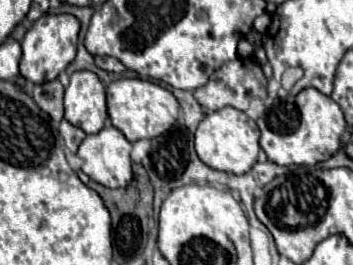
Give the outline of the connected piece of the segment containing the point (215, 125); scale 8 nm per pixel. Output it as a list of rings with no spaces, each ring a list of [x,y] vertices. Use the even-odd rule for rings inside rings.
[[[222,108],[216,112],[208,112],[200,122],[196,130],[196,152],[208,168],[242,176],[256,164],[256,156],[260,152],[258,138],[258,126],[252,118],[248,118],[242,110]]]

